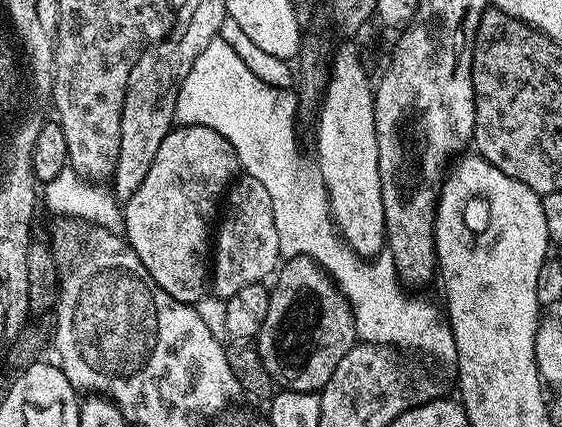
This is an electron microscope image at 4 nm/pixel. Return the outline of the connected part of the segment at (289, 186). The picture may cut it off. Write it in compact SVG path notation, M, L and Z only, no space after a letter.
M219 38L212 40L198 56L196 68L188 77L187 84L176 90L174 95L177 125L193 124L218 130L218 134L222 134L222 138L226 138L226 142L234 146L234 154L241 169L262 182L262 186L266 186L266 191L270 193L270 202L274 202L274 226L278 226L281 257L305 256L323 266L332 281L340 287L340 293L348 299L356 323L357 337L363 343L383 344L396 350L409 348L412 352L421 352L422 355L433 356L436 360L455 361L456 343L445 309L441 305L439 308L432 300L423 300L420 296L411 296L408 293L411 291L402 283L390 251L385 250L379 256L367 260L359 256L336 229L336 221L332 218L332 207L328 201L328 190L324 185L324 175L311 159L308 161L301 156L296 142L298 121L293 117L295 104L292 96L285 95L285 92L276 92L276 89L265 88L245 71L244 64L240 62L240 54L234 46Z

